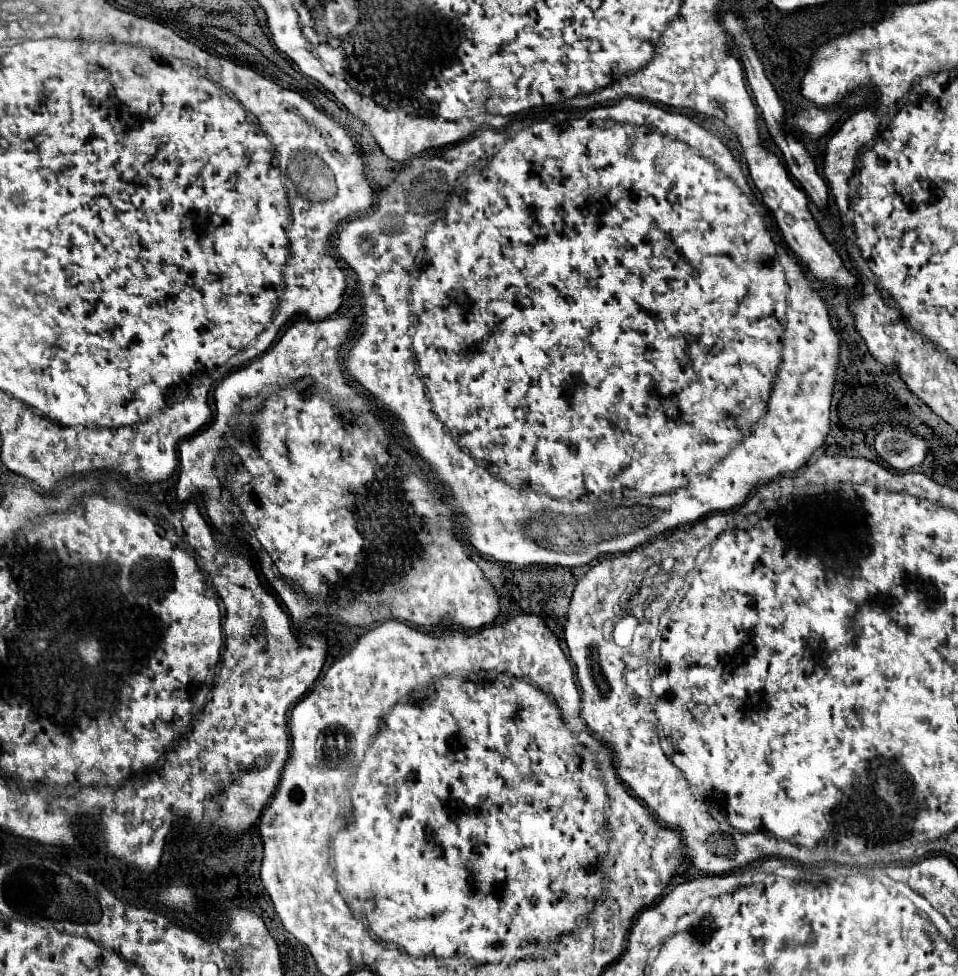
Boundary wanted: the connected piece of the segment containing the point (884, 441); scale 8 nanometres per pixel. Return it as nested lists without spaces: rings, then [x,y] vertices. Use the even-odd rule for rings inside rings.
[[[900,429],[880,431],[874,439],[876,453],[894,469],[908,471],[924,461],[928,453],[928,443],[922,437]]]

